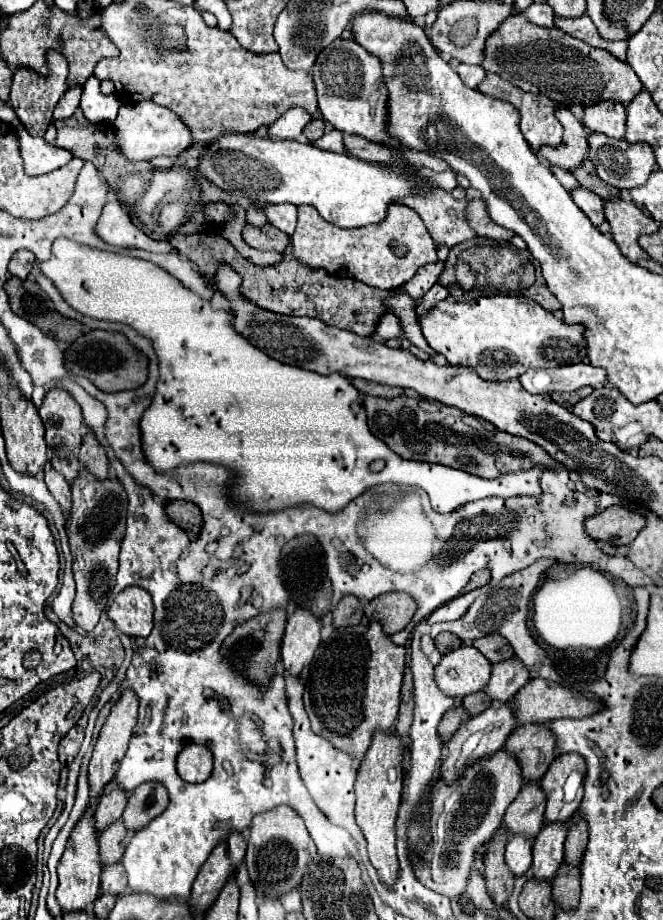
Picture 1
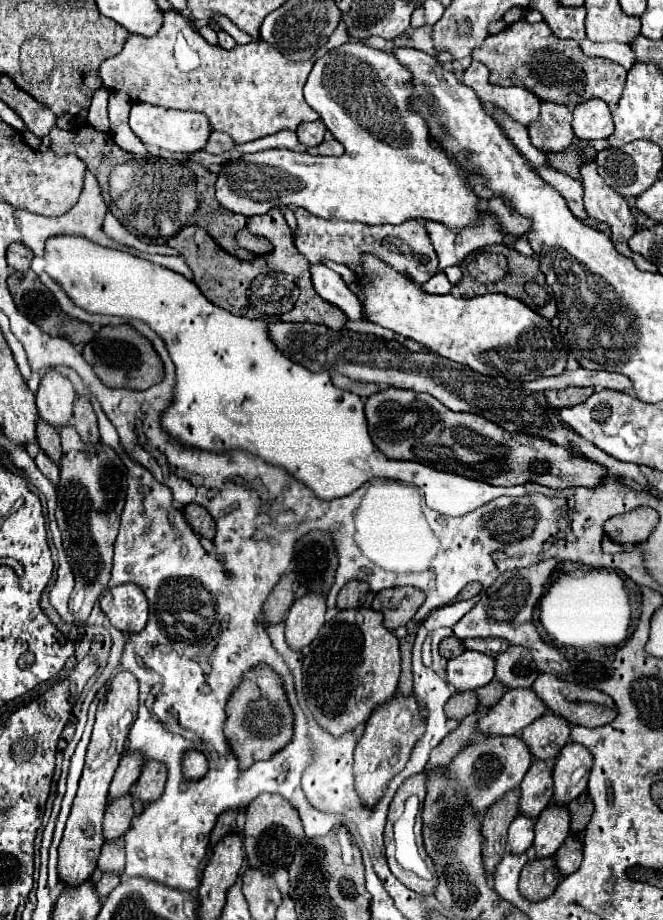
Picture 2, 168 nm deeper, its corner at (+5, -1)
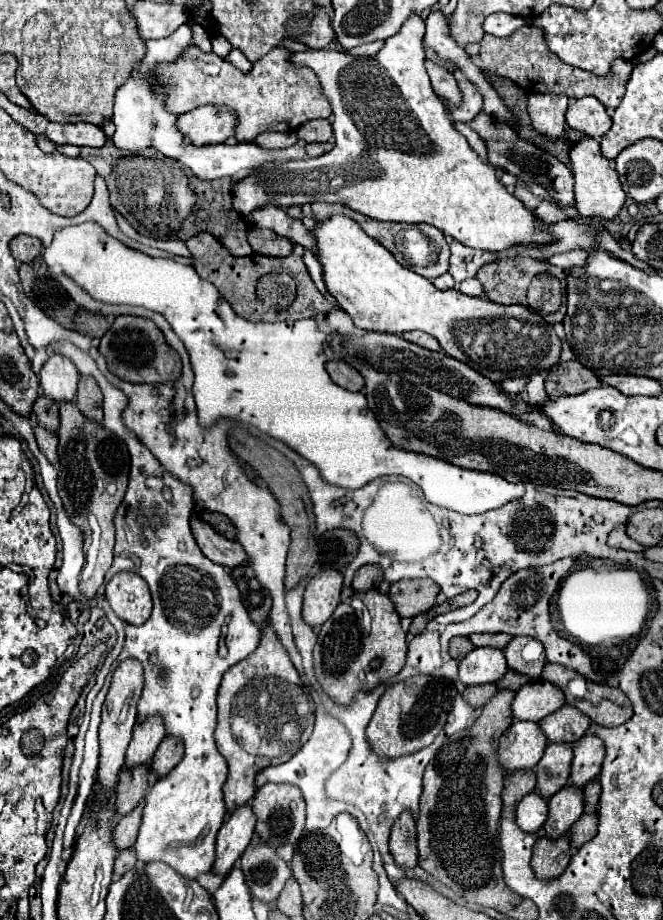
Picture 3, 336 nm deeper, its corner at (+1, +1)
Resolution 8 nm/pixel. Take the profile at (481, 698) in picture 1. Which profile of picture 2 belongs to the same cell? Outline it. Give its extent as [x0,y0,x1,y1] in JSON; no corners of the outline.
[476,679,506,709]

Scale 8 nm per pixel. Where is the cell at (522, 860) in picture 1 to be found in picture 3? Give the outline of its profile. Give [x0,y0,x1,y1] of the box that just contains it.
[516,793,548,833]

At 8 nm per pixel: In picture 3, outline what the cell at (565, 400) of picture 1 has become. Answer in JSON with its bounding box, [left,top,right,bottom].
[546,361,600,399]

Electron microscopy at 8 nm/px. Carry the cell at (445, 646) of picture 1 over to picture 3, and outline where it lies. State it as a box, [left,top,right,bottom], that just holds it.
[450,637,474,661]

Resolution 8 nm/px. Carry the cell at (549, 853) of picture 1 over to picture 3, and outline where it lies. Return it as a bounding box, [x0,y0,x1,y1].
[544,785,584,839]

